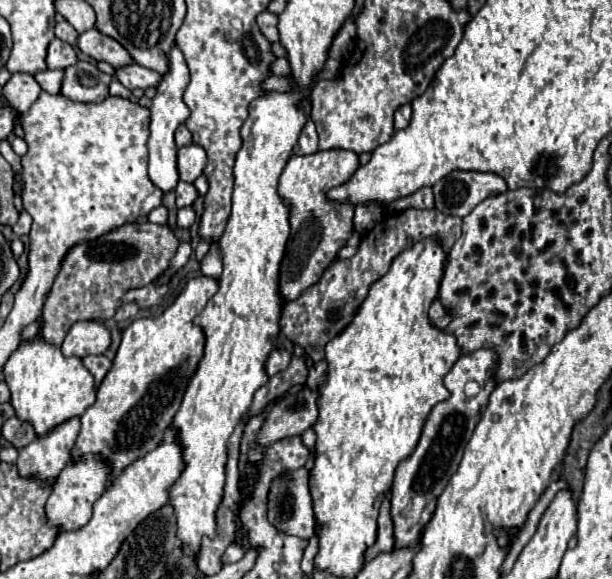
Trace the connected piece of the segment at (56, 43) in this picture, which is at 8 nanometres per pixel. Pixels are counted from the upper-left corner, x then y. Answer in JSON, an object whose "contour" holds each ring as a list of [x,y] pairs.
{"contour":[[[53,39],[49,43],[49,49],[47,49],[47,67],[49,69],[65,69],[75,63],[77,63],[77,55],[69,43],[61,39]]]}

